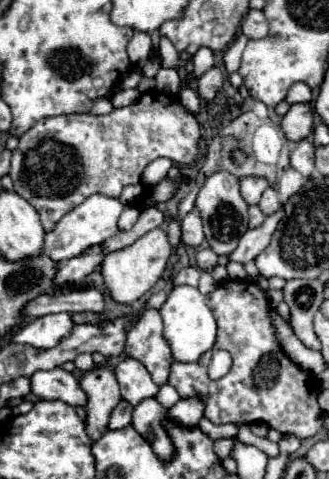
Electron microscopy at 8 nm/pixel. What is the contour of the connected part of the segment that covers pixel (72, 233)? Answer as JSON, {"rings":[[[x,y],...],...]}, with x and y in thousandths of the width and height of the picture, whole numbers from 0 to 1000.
{"rings":[[[286,405],[286,409],[261,413],[213,447],[201,447],[201,455],[188,455],[188,463],[176,463],[176,472],[158,484],[140,489],[134,526],[164,547],[195,547],[195,543],[243,534],[267,518],[298,514],[298,509],[322,505],[328,497],[340,497],[365,484],[359,480],[359,451],[365,451],[371,438],[377,438],[377,430],[353,413],[322,413],[322,409],[304,409],[304,405]]]}

